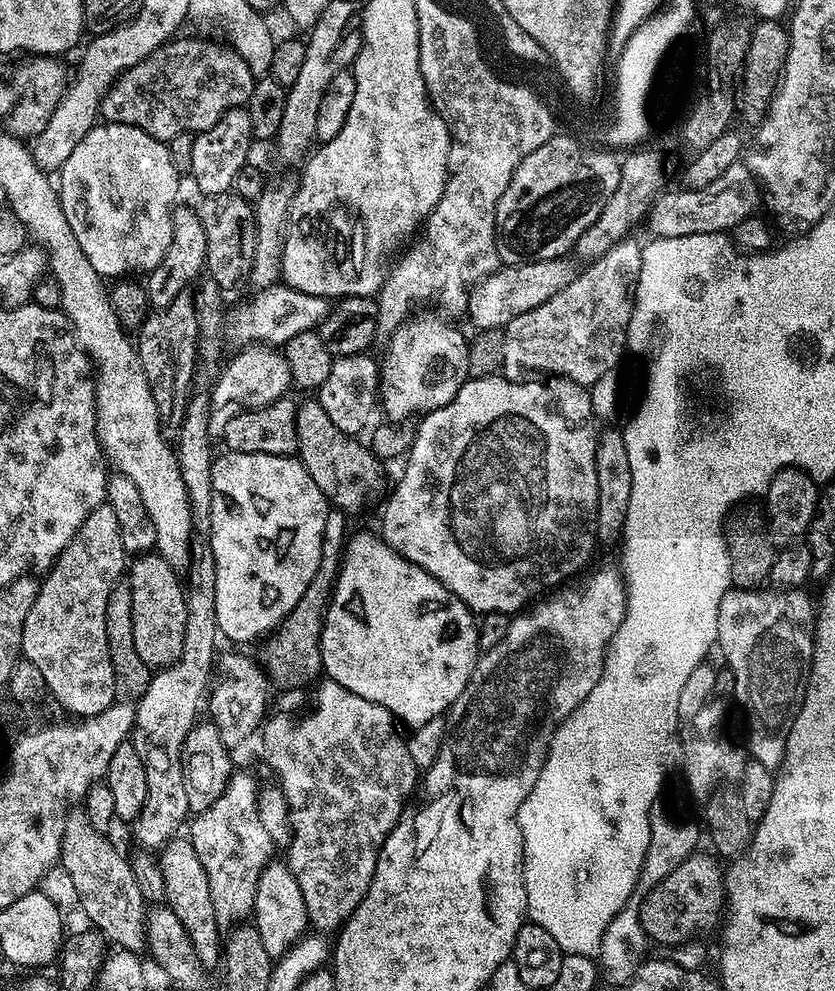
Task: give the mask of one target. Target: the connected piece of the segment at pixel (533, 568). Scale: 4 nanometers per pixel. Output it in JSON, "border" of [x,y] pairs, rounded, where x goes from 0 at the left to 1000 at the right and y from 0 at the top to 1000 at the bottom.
{"border":[[[595,377],[571,383],[562,381],[549,394],[549,398],[544,398],[544,402],[534,406],[534,410],[507,419],[504,424],[508,425],[504,426],[503,433],[497,433],[492,451],[483,465],[485,466],[484,477],[480,478],[475,488],[473,485],[472,495],[468,497],[469,503],[467,501],[459,510],[459,513],[461,512],[460,526],[456,527],[455,533],[453,532],[454,540],[473,557],[481,559],[491,567],[505,571],[505,575],[510,575],[520,583],[525,583],[529,591],[538,593],[559,614],[565,615],[570,620],[622,619],[648,599],[684,586],[689,582],[685,581],[689,577],[698,578],[701,576],[698,573],[709,565],[709,556],[716,553],[714,544],[716,482],[711,478],[716,421],[709,415],[705,393],[701,388],[674,381],[657,382],[657,387],[646,387],[642,383],[632,383],[629,387],[622,387],[618,383],[602,383],[601,380],[602,378]]]}

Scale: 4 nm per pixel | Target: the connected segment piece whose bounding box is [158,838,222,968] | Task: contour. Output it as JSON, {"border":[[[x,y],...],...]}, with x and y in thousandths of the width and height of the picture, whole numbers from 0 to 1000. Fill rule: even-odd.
{"border":[[[207,846],[195,853],[189,860],[189,871],[194,878],[194,887],[199,890],[199,911],[213,924],[213,930],[223,938],[223,942],[232,957],[232,963],[241,974],[254,977],[266,969],[266,938],[259,929],[256,910],[251,910],[251,890],[247,890],[247,878],[242,878],[242,870],[237,870],[237,862],[232,862],[229,847]]]}

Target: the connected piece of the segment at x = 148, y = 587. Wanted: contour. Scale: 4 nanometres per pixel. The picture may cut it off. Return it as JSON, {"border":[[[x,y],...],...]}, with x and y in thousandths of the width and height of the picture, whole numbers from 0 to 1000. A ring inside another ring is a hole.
{"border":[[[168,559],[157,566],[156,572],[151,577],[151,584],[156,591],[156,607],[158,608],[158,627],[160,628],[160,648],[158,657],[163,659],[166,669],[175,671],[183,676],[201,674],[205,670],[211,670],[218,660],[218,648],[223,644],[223,593],[218,585],[211,581],[212,574],[199,567],[189,559]]]}

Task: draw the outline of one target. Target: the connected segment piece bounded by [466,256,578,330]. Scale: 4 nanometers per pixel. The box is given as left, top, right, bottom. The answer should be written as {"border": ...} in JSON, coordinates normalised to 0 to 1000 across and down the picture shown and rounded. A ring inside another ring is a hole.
{"border":[[[669,258],[657,262],[646,262],[638,266],[611,266],[594,271],[592,276],[580,280],[564,294],[558,313],[565,317],[571,332],[607,331],[620,317],[630,317],[630,313],[640,313],[640,309],[649,309],[663,297],[678,293],[683,285],[692,276],[692,270],[684,266],[680,258]]]}

